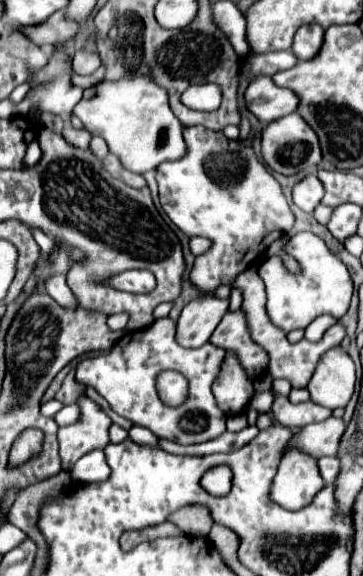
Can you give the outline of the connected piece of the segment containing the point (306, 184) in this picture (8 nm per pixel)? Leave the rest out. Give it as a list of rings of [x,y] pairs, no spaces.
[[[310,174],[294,186],[292,196],[294,196],[294,204],[298,208],[302,208],[304,212],[314,212],[314,208],[320,204],[320,200],[324,196],[322,182],[318,180],[318,176]]]

